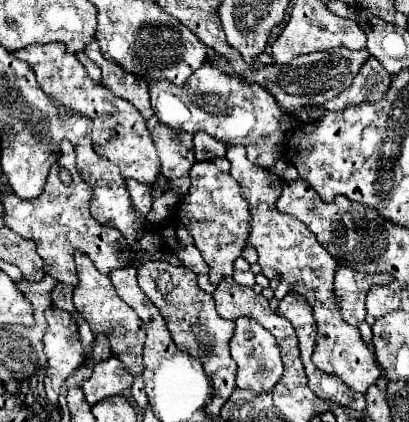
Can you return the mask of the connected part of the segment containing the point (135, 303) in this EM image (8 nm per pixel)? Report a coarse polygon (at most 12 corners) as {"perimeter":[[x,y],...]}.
{"perimeter":[[134,266],[112,270],[118,296],[144,322],[160,316],[136,284]]}

